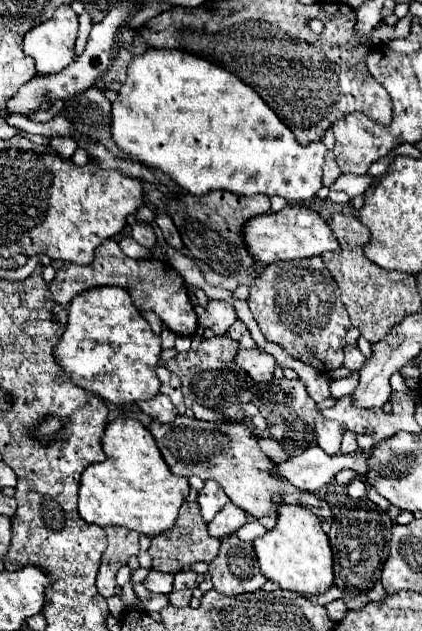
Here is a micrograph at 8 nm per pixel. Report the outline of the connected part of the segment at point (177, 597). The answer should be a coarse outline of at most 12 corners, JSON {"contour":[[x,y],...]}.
{"contour":[[171,591],[169,603],[173,607],[187,607],[191,591]]}

